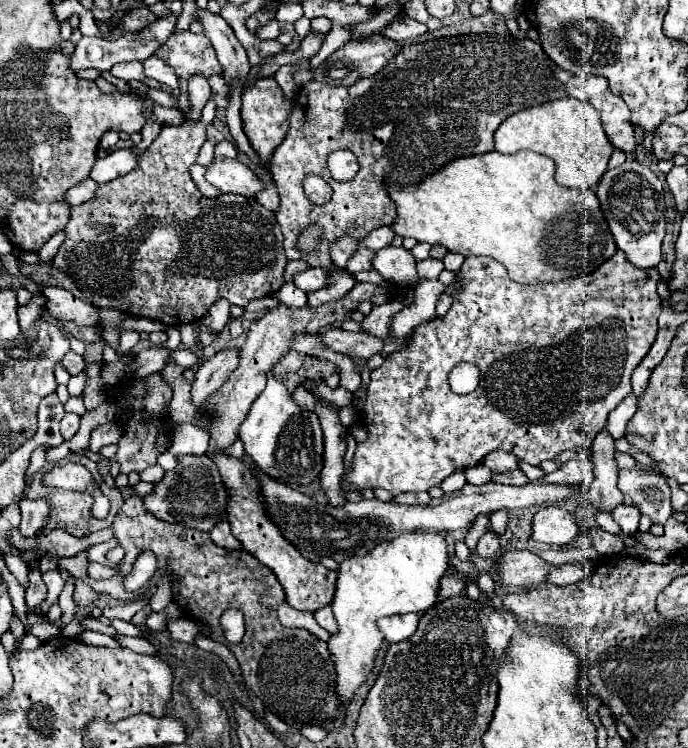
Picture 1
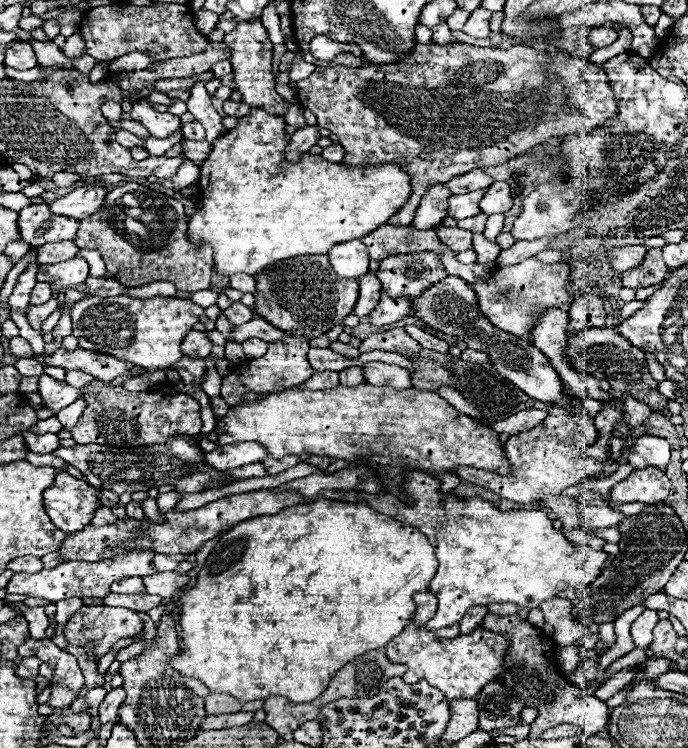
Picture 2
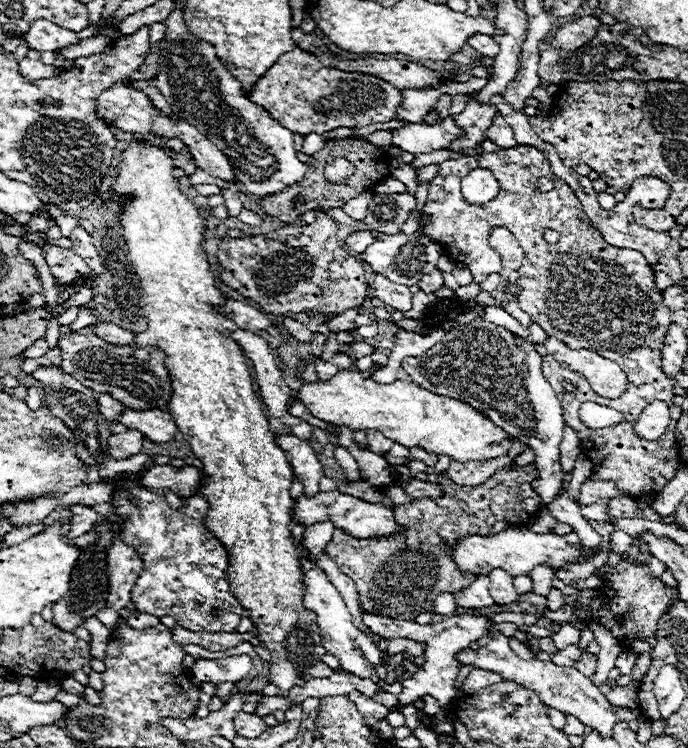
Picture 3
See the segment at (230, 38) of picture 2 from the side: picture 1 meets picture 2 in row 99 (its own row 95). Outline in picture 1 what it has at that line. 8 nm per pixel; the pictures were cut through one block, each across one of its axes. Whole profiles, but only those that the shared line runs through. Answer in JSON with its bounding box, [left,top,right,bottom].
[242,78,292,160]

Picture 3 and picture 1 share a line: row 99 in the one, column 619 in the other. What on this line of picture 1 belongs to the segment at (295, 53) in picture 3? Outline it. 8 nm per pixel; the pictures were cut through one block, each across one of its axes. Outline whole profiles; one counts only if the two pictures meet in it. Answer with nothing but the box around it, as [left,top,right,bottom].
[342,252,662,496]

